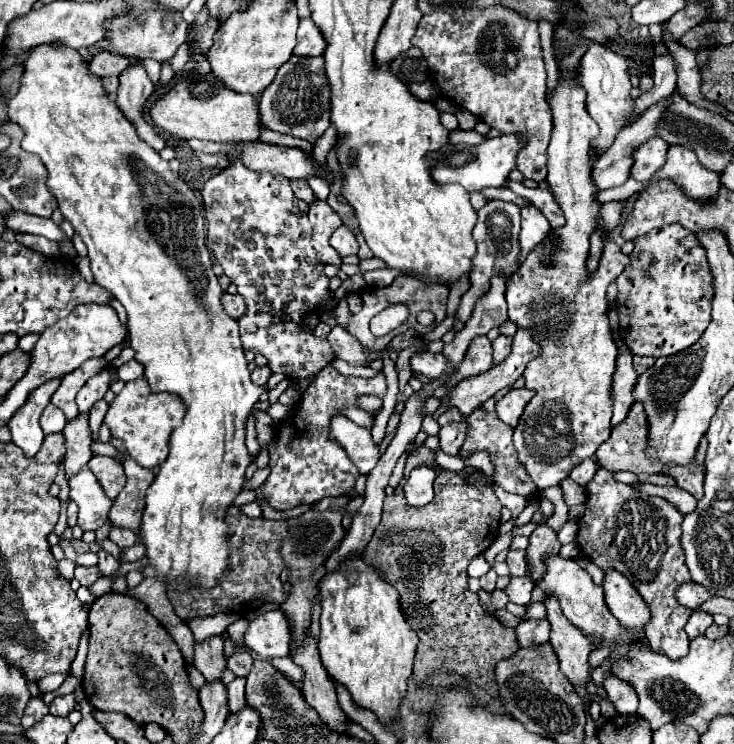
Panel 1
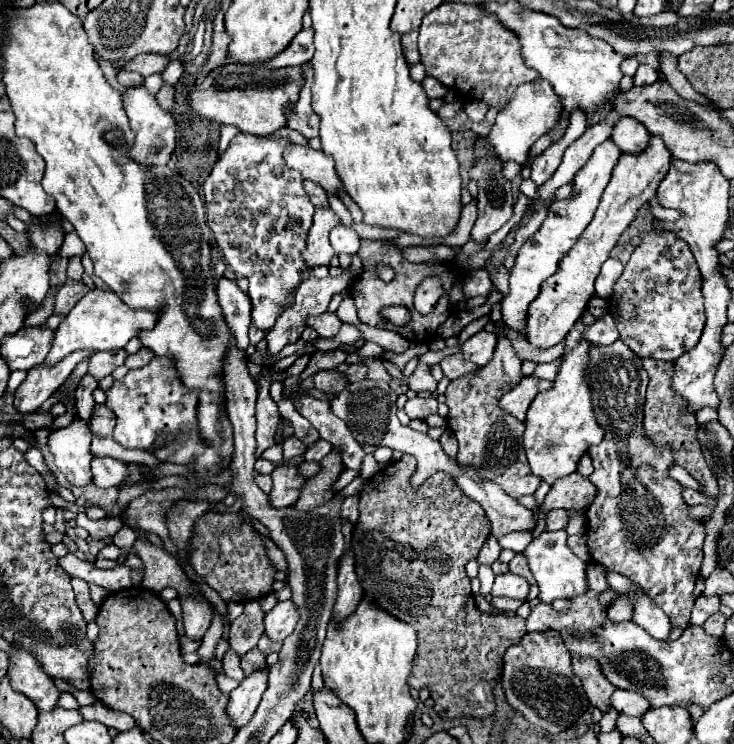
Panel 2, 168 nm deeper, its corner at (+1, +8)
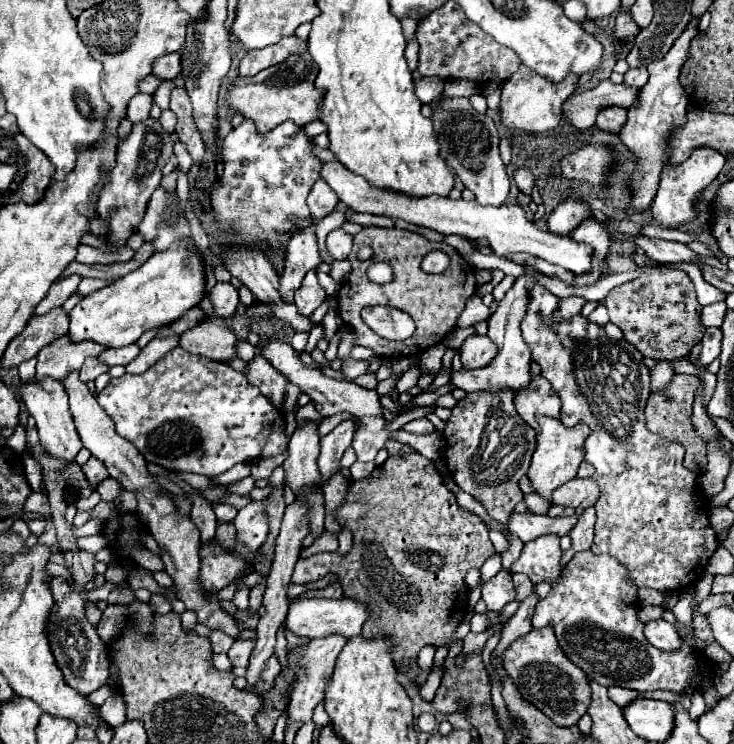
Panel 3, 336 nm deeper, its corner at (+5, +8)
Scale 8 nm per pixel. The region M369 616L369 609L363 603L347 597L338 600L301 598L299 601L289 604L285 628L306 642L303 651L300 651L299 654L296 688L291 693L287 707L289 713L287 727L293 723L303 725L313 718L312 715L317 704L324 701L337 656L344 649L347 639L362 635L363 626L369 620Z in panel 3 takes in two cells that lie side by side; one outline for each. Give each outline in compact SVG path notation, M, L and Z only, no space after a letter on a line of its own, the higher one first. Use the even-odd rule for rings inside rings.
M347 597L338 600L301 598L299 601L289 604L285 628L287 628L287 631L292 631L297 636L300 636L304 641L313 638L324 638L325 636L331 636L331 634L345 636L349 639L362 635L363 626L369 620L369 616L369 609L363 603Z
M337 634L306 640L303 651L300 651L299 654L296 688L291 693L287 707L287 712L289 713L287 727L293 723L301 723L303 725L313 718L312 715L317 704L324 701L326 688L328 687L329 679L332 677L337 656L342 652L346 643L347 638L345 636L337 636Z

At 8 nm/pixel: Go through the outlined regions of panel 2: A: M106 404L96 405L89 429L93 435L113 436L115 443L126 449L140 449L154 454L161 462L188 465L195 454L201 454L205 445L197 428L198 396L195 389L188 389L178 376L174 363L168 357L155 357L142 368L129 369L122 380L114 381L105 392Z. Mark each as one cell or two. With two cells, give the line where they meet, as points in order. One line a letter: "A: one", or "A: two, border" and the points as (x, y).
A: two, border (105, 404), (115, 417), (112, 429), (113, 435)

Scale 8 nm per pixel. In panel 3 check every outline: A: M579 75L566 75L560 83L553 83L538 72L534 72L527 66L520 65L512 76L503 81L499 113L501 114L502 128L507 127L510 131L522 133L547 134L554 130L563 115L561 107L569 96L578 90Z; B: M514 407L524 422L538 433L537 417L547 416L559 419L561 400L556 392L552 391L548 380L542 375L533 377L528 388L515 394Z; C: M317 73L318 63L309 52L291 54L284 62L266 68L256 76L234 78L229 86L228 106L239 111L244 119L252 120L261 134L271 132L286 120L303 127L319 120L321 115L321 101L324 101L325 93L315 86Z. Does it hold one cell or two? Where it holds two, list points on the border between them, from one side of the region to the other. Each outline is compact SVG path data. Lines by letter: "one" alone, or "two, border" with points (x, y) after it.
A: one
B: one
C: one

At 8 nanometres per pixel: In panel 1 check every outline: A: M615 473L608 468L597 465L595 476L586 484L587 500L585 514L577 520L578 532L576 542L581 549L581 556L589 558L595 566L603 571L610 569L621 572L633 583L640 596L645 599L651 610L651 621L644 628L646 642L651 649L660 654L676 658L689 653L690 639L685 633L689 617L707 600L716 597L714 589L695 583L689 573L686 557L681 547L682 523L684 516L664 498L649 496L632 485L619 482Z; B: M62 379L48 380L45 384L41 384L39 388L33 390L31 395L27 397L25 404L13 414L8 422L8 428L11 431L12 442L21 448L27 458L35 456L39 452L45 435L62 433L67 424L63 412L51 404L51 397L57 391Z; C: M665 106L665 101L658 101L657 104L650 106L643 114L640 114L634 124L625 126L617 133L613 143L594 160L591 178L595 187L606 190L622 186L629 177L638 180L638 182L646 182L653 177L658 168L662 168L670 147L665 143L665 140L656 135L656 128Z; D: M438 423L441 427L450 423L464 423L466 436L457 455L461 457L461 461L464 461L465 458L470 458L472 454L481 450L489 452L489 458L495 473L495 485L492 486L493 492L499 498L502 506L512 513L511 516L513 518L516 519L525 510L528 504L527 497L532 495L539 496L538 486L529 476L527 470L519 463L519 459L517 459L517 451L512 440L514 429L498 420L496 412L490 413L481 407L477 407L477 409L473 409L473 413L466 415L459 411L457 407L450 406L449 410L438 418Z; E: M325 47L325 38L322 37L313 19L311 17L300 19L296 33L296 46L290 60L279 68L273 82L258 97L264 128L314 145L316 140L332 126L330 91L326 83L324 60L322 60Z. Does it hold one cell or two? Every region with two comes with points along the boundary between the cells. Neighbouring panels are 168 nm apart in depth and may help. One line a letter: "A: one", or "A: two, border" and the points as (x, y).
A: two, border (692, 581), (685, 582), (675, 592), (675, 597), (693, 611)
B: two, border (50, 402), (42, 410), (38, 418), (38, 424), (46, 434)
C: two, border (655, 135), (647, 138), (632, 150), (630, 176)
D: two, border (495, 485), (500, 485), (507, 491), (520, 493), (526, 497)
E: two, border (292, 55), (299, 57), (321, 56)

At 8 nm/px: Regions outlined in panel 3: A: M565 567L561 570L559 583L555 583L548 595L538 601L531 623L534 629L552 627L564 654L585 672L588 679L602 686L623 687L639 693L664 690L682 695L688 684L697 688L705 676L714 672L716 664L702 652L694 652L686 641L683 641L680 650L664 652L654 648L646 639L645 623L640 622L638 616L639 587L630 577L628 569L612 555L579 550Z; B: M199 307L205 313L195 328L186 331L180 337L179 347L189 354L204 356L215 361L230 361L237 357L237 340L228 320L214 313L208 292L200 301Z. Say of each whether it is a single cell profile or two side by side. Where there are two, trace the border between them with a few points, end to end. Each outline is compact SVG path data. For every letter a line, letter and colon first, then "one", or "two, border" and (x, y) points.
A: one
B: one

